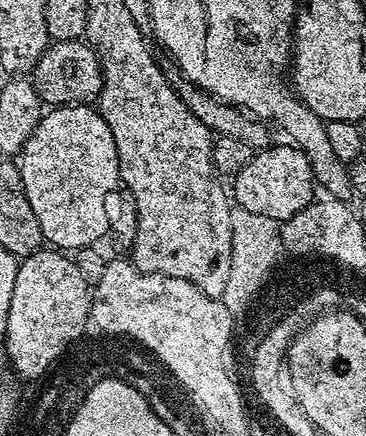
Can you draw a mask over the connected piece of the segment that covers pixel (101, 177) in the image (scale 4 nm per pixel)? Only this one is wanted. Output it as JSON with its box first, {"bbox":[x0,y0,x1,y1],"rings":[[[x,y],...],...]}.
{"bbox":[18,106,120,253],"rings":[[[53,106],[45,110],[37,128],[18,155],[18,166],[26,201],[30,201],[30,209],[34,209],[38,225],[42,225],[45,244],[65,253],[75,253],[82,247],[99,244],[99,239],[109,234],[108,198],[120,183],[120,170],[114,137],[110,137],[110,125],[106,125],[95,106]]]}

